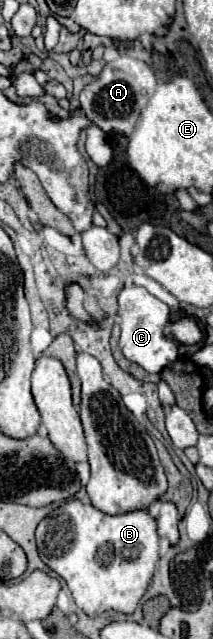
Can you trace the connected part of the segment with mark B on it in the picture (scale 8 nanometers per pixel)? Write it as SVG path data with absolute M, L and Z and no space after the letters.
M80 498L66 500L40 522L36 528L36 544L42 562L66 580L76 606L82 608L88 616L98 616L106 610L132 614L144 596L160 558L160 536L156 532L156 520L148 510L132 510L132 514L110 516L102 510L96 510L92 504L84 504Z

